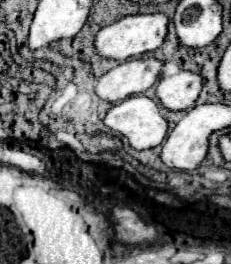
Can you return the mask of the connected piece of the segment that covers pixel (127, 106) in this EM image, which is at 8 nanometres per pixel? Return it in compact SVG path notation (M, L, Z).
M130 96L130 98L114 104L108 110L108 114L104 116L104 124L110 130L114 130L116 134L124 136L134 150L146 150L146 148L154 148L154 146L162 144L162 140L166 138L166 130L168 130L168 122L160 114L158 104L146 96Z

